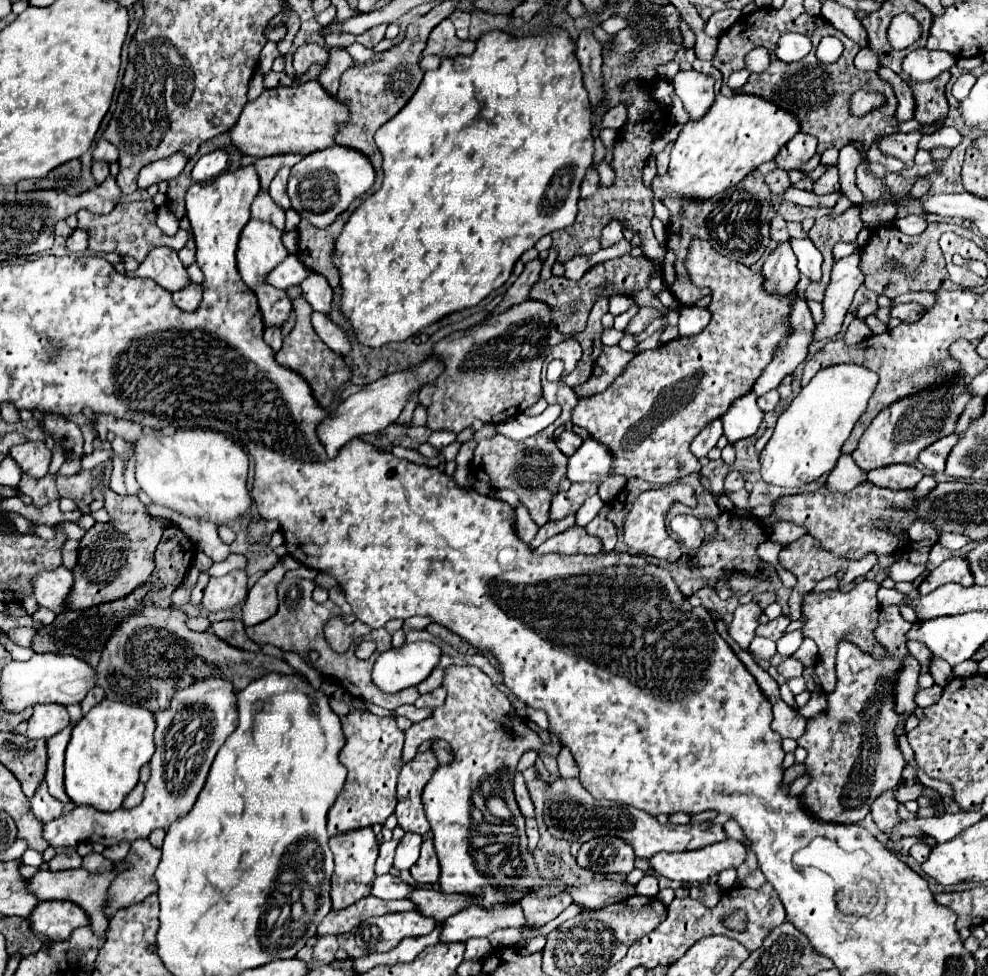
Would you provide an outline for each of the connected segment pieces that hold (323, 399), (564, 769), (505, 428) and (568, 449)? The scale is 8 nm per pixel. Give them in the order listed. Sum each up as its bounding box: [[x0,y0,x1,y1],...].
[[276,296,352,408],[556,748,578,778],[496,404,560,440],[556,432,582,456]]

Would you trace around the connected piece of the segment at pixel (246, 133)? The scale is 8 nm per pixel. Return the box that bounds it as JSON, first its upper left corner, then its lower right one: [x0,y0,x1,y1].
[230,80,348,158]

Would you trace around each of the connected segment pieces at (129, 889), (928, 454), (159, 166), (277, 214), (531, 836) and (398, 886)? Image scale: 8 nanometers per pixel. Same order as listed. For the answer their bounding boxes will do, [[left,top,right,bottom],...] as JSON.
[[108,840,160,916],[918,434,958,472],[138,152,186,188],[252,190,284,230],[525,818,540,852],[372,874,414,900]]

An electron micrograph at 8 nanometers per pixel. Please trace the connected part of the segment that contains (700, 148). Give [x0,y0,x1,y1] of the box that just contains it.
[654,94,800,202]

